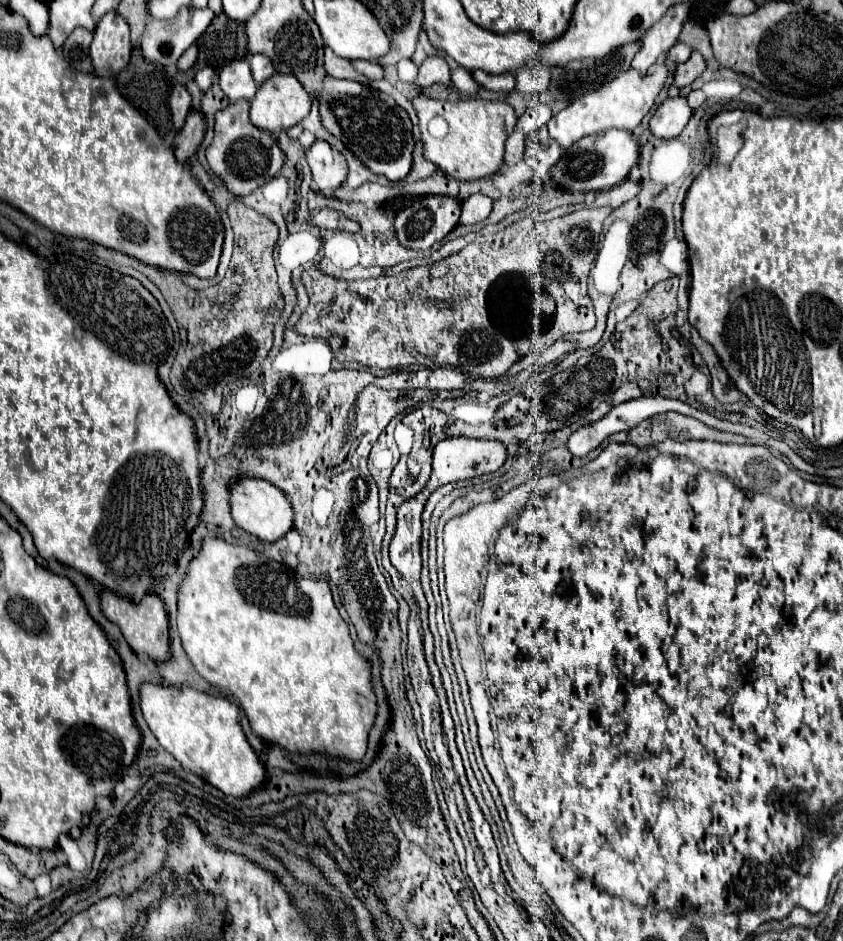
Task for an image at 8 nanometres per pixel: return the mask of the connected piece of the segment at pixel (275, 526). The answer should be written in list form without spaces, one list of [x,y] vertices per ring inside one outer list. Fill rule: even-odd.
[[[238,478],[232,486],[230,486],[230,512],[234,522],[250,532],[252,536],[264,540],[264,542],[276,542],[278,538],[286,536],[286,532],[292,530],[292,506],[286,500],[286,496],[272,486],[266,480],[260,478]]]

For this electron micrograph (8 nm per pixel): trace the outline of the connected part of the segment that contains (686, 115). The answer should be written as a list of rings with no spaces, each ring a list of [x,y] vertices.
[[[676,96],[676,98],[668,98],[650,118],[650,132],[656,138],[664,138],[664,140],[672,140],[676,138],[682,128],[688,124],[692,116],[692,110],[686,104],[686,98]]]

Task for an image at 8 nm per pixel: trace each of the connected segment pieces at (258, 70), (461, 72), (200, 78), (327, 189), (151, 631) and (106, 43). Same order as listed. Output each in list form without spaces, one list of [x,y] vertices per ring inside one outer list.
[[[248,54],[246,60],[250,62],[256,86],[262,86],[262,82],[266,82],[274,74],[274,68],[272,68],[272,62],[268,60],[268,56],[252,56],[252,54]]]
[[[456,68],[456,70],[452,70],[450,72],[452,74],[452,84],[454,84],[454,88],[458,88],[462,94],[466,94],[466,96],[472,96],[472,94],[476,94],[480,88],[478,88],[478,84],[474,82],[474,78],[472,78],[472,74],[468,72],[468,70],[464,70],[464,68]]]
[[[204,68],[204,70],[200,70],[200,72],[194,76],[194,82],[198,84],[198,88],[200,88],[202,92],[206,92],[206,90],[210,88],[210,84],[212,84],[212,78],[214,78],[214,70],[212,70],[212,68]]]
[[[318,140],[312,148],[306,150],[306,160],[312,178],[322,194],[330,194],[332,190],[336,190],[344,182],[344,176],[348,174],[344,156],[322,140]]]
[[[104,590],[100,594],[100,606],[102,606],[104,616],[120,628],[122,636],[126,638],[126,642],[136,654],[150,656],[152,660],[164,660],[164,656],[168,656],[168,644],[170,644],[168,616],[166,616],[164,602],[154,592],[148,592],[142,602],[132,602],[132,600],[124,600],[116,596],[110,590]]]
[[[110,12],[100,20],[94,30],[94,40],[90,46],[92,68],[96,76],[110,78],[118,76],[130,60],[132,44],[128,34],[128,24],[116,12]]]

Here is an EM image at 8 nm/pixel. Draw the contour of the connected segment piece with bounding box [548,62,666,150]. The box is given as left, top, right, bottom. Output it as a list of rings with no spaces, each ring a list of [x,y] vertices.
[[[656,62],[644,74],[626,70],[626,72],[618,74],[614,80],[600,86],[596,92],[590,92],[582,98],[576,98],[562,112],[558,112],[548,122],[550,136],[560,144],[562,150],[568,150],[580,138],[590,136],[590,134],[600,134],[600,132],[606,132],[612,128],[634,132],[634,128],[642,122],[642,118],[654,106],[654,100],[656,100],[658,92],[662,90],[664,80],[666,80],[666,64],[664,62]]]

